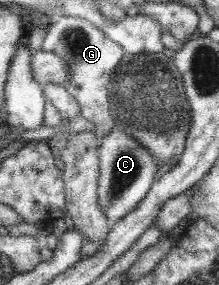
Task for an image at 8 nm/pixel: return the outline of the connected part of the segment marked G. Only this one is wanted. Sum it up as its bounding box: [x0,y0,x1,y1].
[41,18,125,144]

